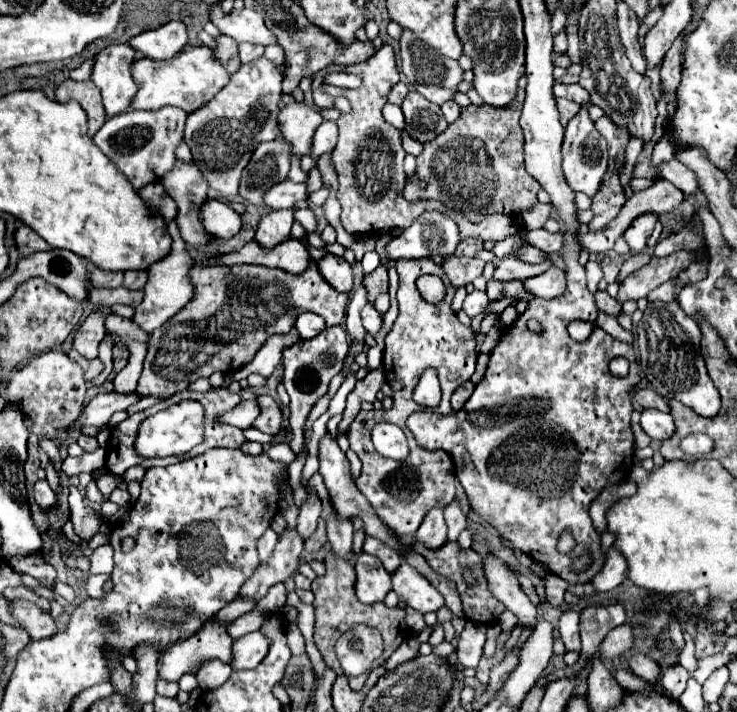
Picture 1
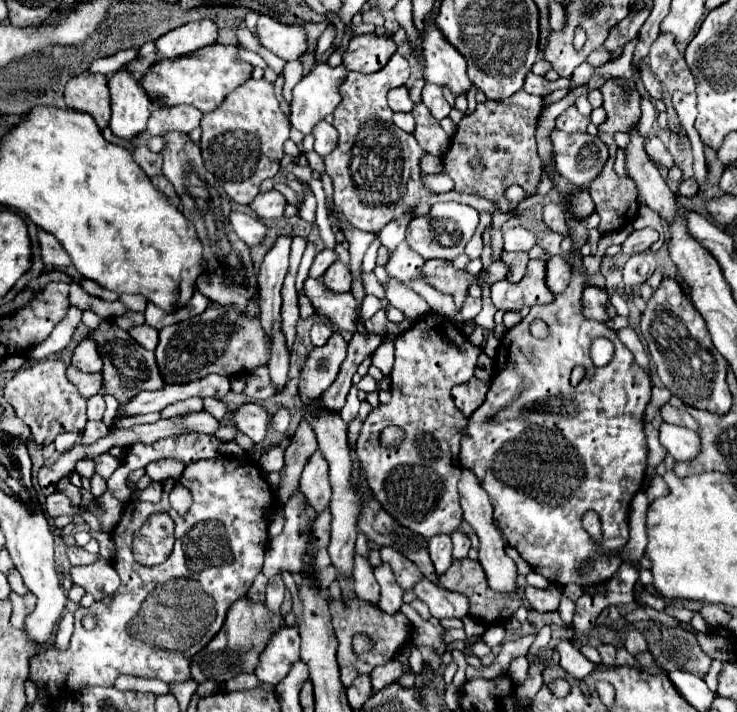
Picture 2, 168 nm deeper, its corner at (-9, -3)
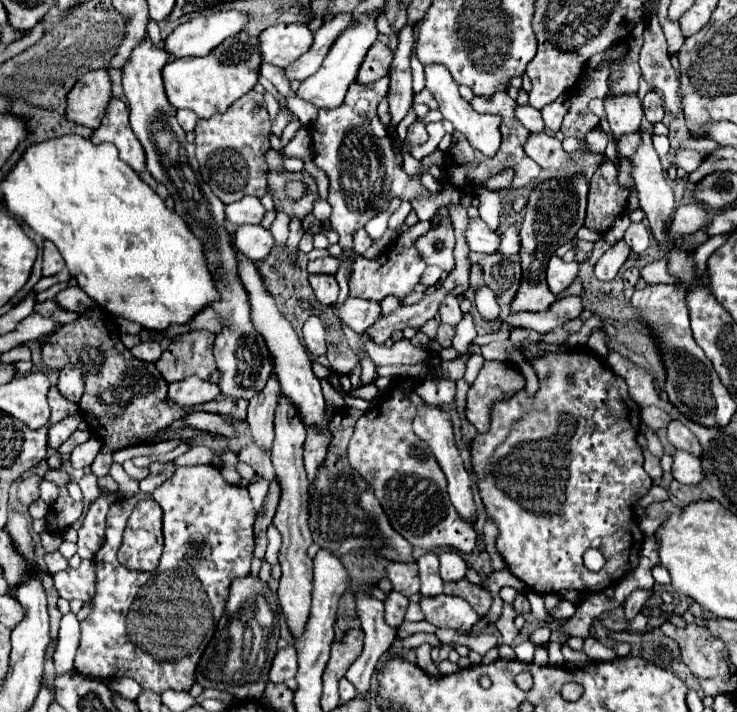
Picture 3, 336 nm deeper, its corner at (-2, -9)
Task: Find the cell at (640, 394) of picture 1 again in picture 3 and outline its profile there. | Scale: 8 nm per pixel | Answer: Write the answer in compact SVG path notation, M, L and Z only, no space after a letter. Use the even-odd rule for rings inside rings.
M671 420L667 426L667 438L675 448L683 448L689 450L695 456L701 456L701 446L699 440L695 438L695 434L679 420Z

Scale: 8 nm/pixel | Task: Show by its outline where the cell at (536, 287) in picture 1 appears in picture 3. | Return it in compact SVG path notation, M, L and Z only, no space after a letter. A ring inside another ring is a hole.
M551 256L549 260L549 268L547 268L547 284L549 284L549 290L553 294L559 294L563 292L571 282L573 278L577 276L579 272L579 262L563 262L559 256Z

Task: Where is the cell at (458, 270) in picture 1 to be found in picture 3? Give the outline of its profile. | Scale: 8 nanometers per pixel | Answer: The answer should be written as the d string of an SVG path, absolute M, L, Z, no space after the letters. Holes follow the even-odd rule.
M417 222L411 226L405 234L399 234L399 238L377 258L369 260L365 256L355 256L351 260L351 278L349 278L349 296L351 298L363 298L381 302L385 296L393 294L399 300L405 300L409 294L413 294L413 288L421 284L421 278L427 270L427 264L423 262L421 254L415 250L415 238L419 234L425 234L425 230L431 228L431 222Z

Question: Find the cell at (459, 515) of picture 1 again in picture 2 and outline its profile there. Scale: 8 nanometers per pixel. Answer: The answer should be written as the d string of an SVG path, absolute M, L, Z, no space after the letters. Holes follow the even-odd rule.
M458 530L452 532L450 538L452 538L452 544L454 544L454 548L452 548L452 556L454 556L456 560L464 560L466 554L468 554L468 550L470 550L470 538L464 536L464 534L458 532Z

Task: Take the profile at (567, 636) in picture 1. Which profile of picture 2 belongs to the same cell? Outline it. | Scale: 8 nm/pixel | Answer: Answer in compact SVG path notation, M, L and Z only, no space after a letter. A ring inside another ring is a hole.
M562 594L562 600L560 600L560 606L558 606L558 614L560 618L566 622L566 624L572 624L572 618L574 618L574 602L570 598L566 598Z

